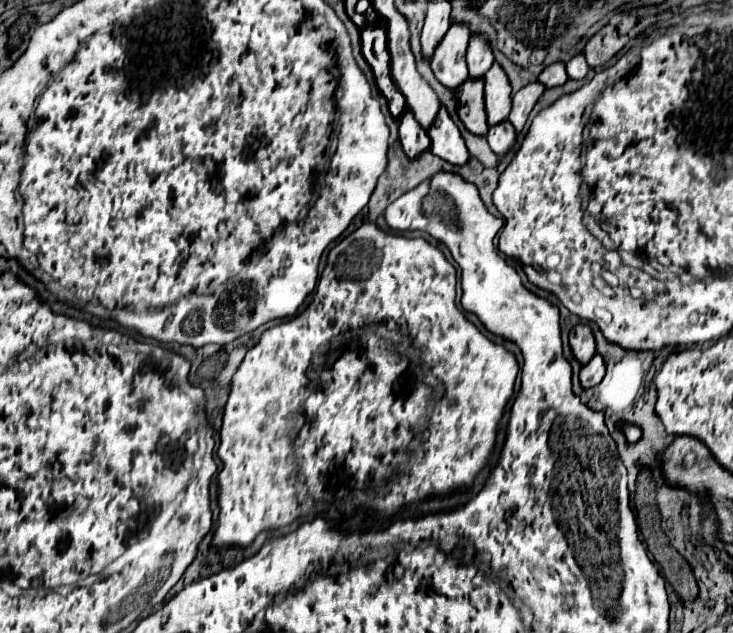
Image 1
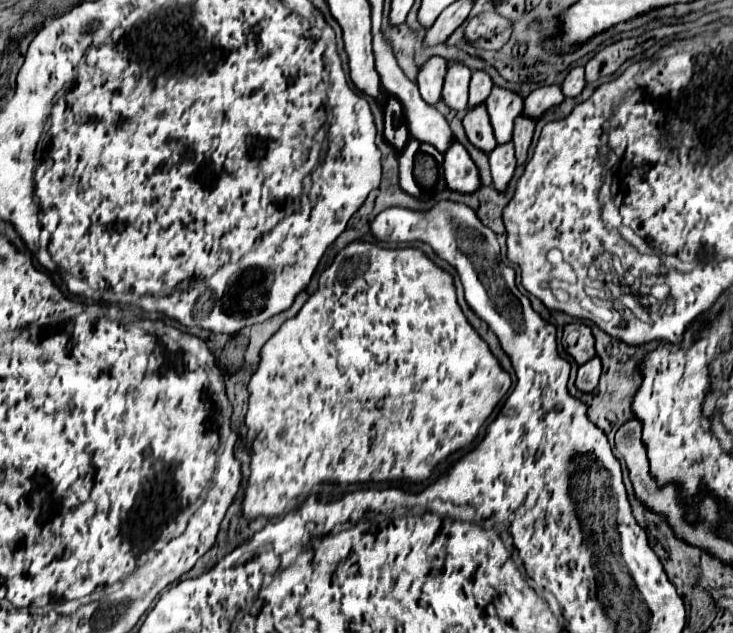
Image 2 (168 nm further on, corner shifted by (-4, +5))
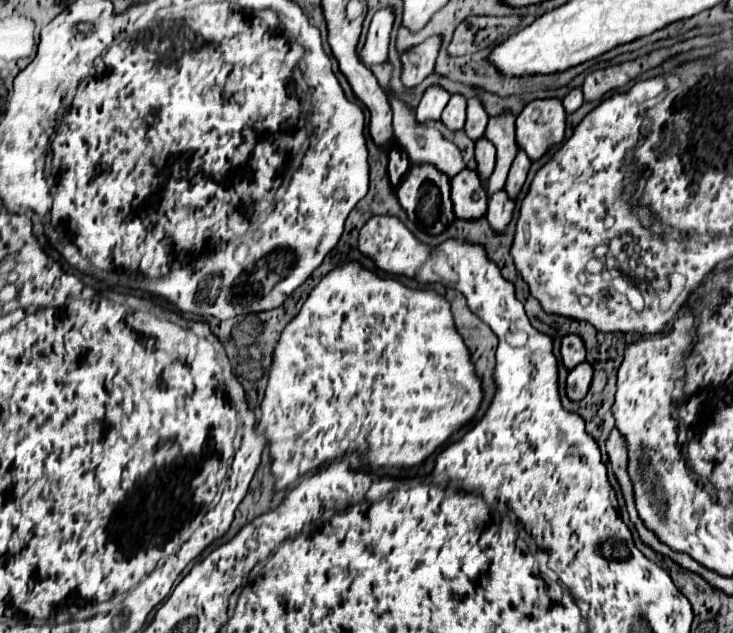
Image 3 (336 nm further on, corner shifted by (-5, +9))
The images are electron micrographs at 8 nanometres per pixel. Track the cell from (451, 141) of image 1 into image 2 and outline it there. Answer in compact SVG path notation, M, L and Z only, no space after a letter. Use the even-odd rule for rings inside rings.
M453 138L449 150L445 150L443 170L445 170L445 182L451 190L457 190L457 192L477 190L477 184L479 184L477 166L471 160L465 146L457 142L457 138Z

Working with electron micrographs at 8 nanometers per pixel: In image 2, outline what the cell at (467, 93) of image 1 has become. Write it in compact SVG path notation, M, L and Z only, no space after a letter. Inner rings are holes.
M485 104L469 108L465 112L463 126L465 126L469 142L475 144L477 148L481 148L483 152L491 152L493 146L497 146L497 140L493 136L493 126L489 122L489 114L487 114Z

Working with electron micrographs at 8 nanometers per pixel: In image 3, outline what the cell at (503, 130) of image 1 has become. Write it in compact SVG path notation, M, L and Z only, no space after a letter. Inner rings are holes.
M504 190L494 194L494 198L490 198L486 218L488 218L488 224L494 234L504 234L506 226L512 220L512 212L514 212L514 202L510 198L506 198Z

